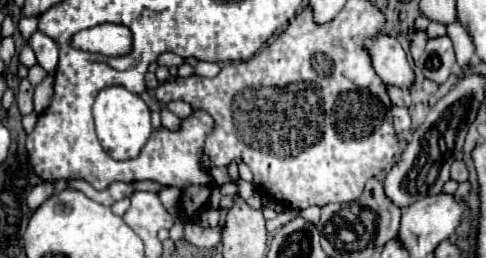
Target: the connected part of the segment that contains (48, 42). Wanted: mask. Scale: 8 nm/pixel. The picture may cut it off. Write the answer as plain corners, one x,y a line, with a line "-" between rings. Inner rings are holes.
34,31
28,43
34,49
38,63
48,71
48,75
54,75
58,65
58,53
60,53
58,43
40,31

